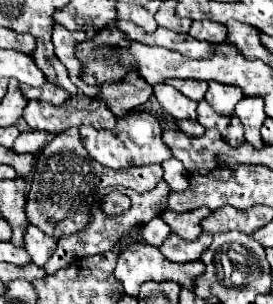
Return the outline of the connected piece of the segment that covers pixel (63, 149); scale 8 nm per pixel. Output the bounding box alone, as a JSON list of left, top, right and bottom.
[26,127,162,235]

